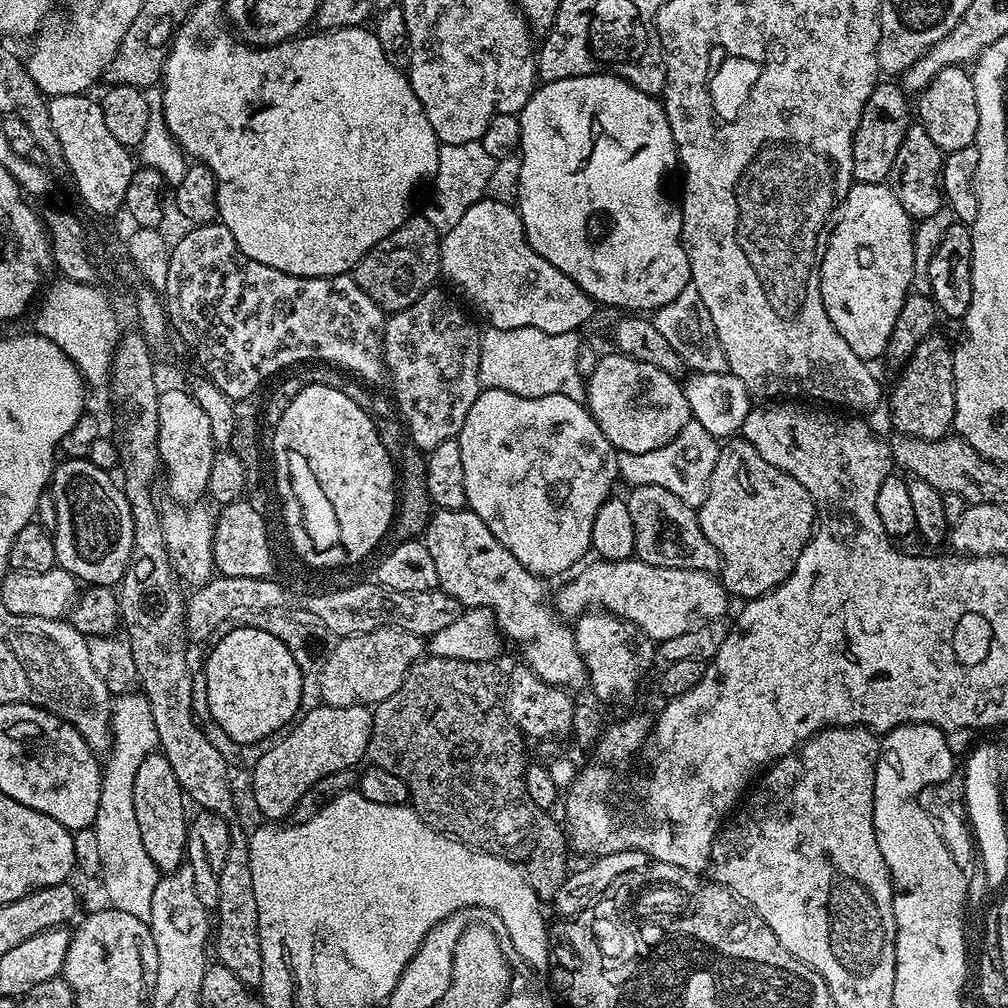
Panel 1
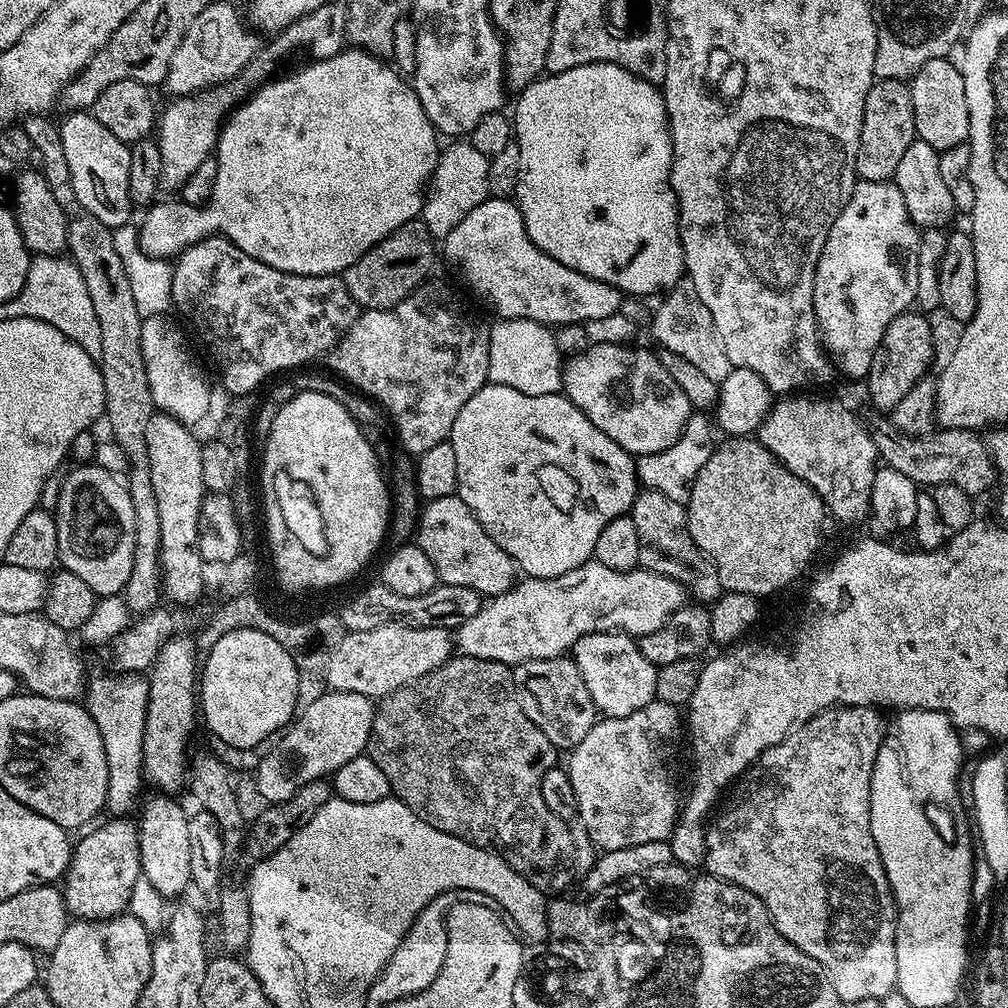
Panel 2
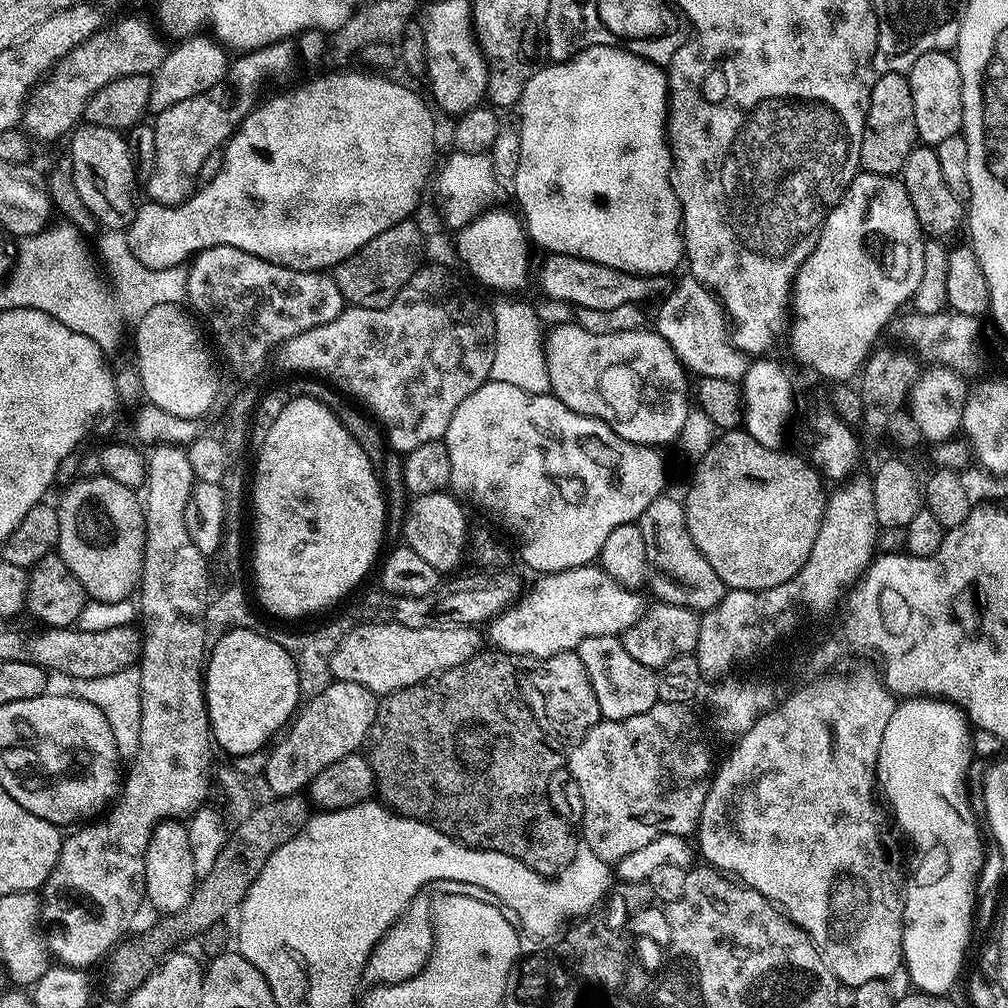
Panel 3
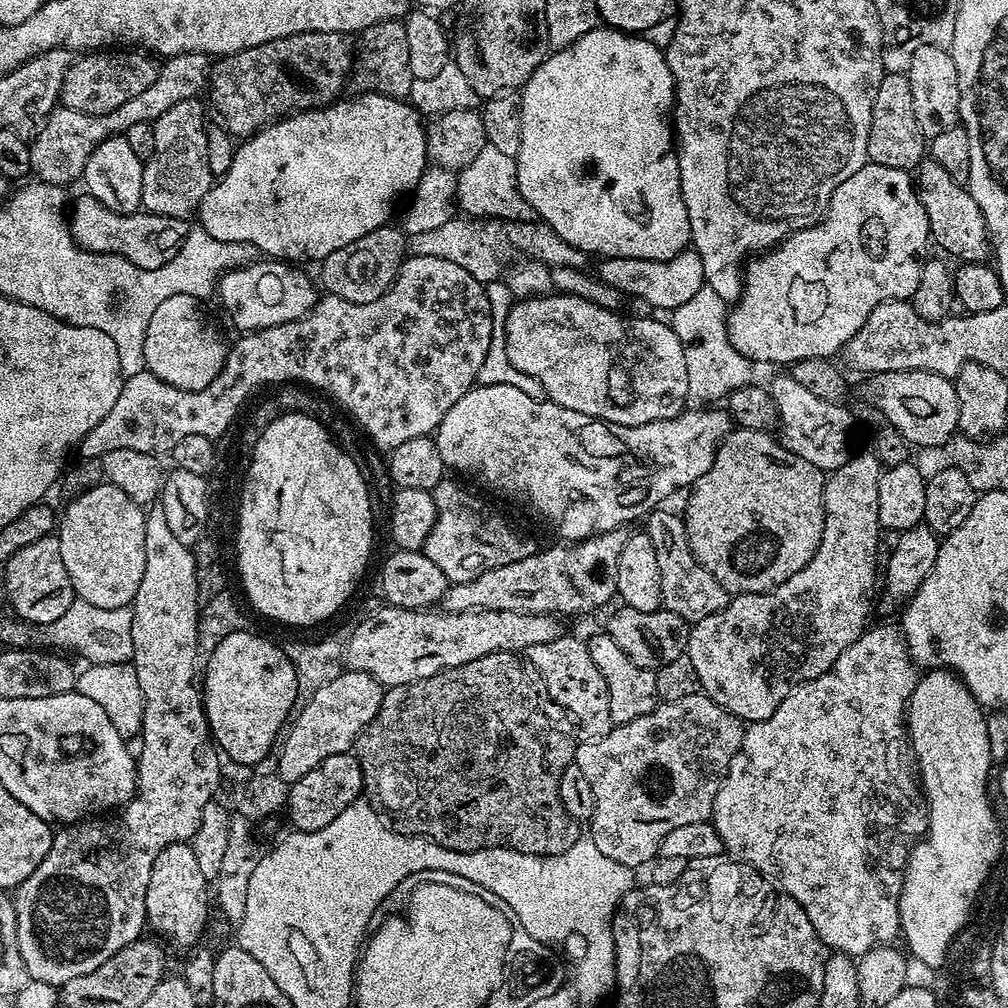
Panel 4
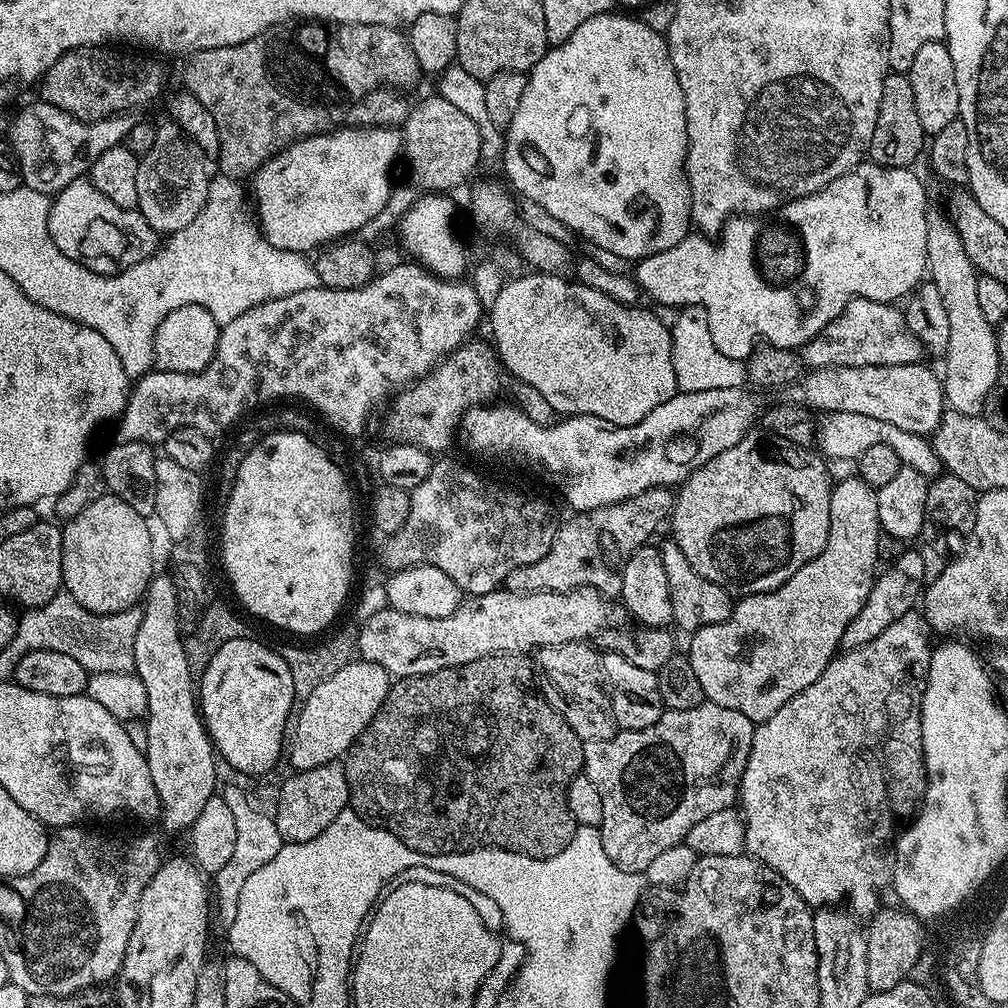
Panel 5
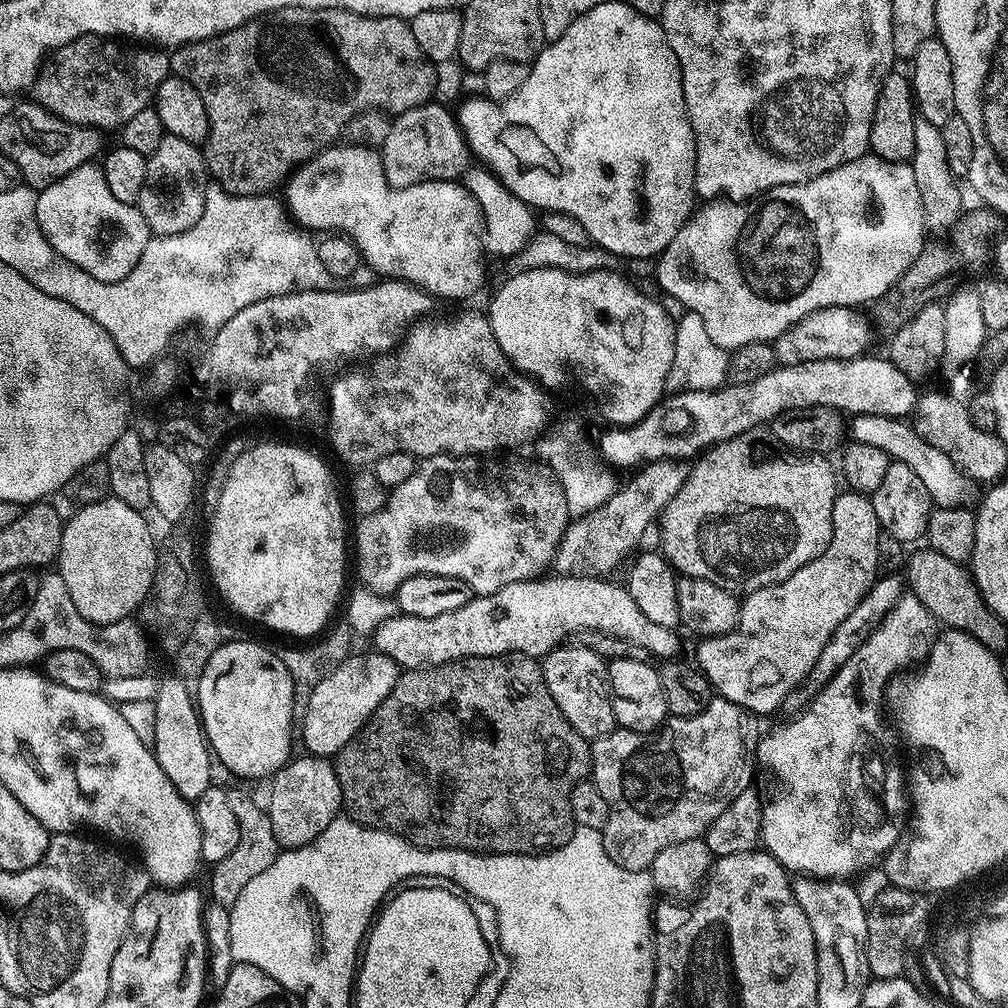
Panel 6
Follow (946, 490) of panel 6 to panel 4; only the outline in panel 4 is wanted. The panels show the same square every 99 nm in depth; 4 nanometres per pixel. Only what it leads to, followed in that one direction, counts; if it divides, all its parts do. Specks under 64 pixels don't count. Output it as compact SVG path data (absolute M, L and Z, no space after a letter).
M790 374L774 377L770 391L776 407L778 436L783 447L802 458L805 464L818 466L824 474L846 466L848 459L854 455L850 409L836 404L835 399L827 400L818 398L818 394L810 394L810 390L806 390L806 386L801 386L799 382L794 382Z

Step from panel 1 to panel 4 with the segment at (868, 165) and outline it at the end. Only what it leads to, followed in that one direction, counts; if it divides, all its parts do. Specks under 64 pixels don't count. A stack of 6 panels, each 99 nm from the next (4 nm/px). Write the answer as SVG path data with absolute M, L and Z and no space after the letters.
M885 71L882 82L878 82L878 94L874 94L874 110L870 114L870 138L868 139L868 158L878 166L890 166L894 170L919 169L920 161L926 156L926 138L918 130L918 118L914 114L914 98L910 95L910 82L904 72Z

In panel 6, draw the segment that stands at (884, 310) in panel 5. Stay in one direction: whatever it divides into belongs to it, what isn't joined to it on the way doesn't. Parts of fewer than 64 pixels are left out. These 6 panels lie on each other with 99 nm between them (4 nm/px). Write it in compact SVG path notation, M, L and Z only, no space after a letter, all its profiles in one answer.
M830 306L829 308L819 308L814 310L806 318L802 318L798 321L795 326L788 328L780 336L777 336L774 341L774 347L776 350L776 363L777 365L783 366L786 364L801 364L802 362L814 362L815 360L852 360L855 356L865 355L869 351L868 348L868 324L870 328L870 322L864 318L863 314L860 313L863 311L857 310L855 307L843 308L842 306Z

